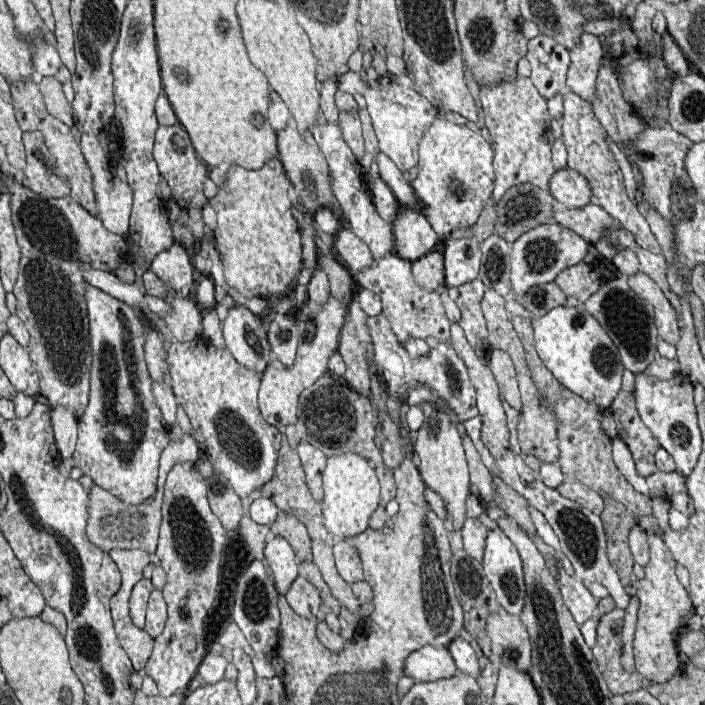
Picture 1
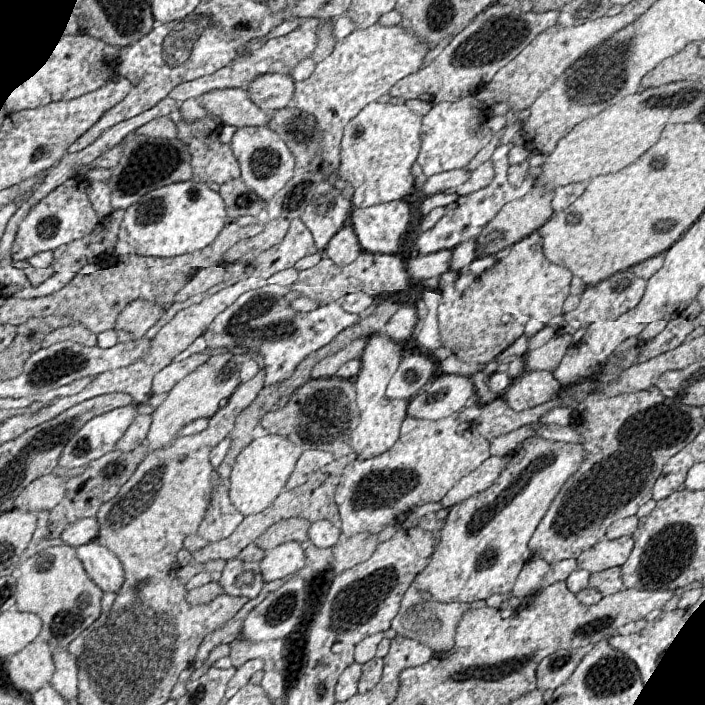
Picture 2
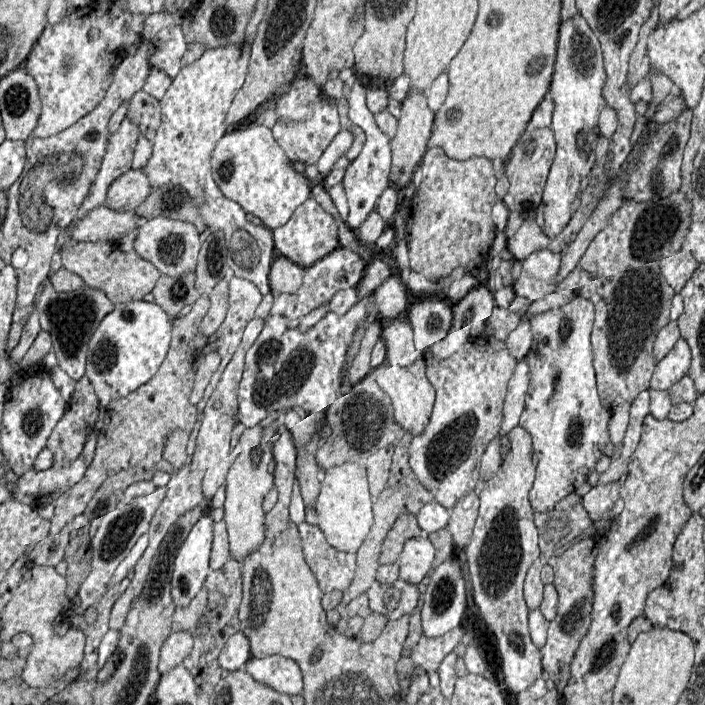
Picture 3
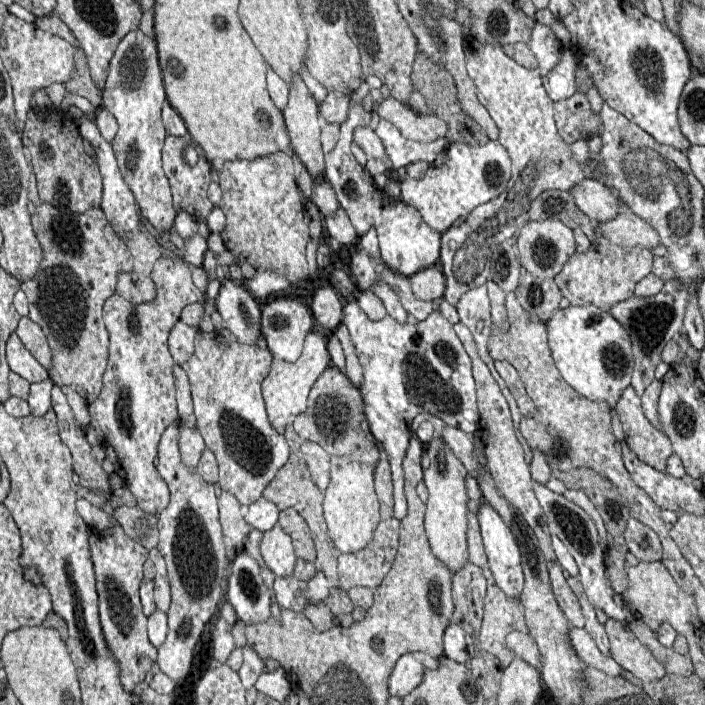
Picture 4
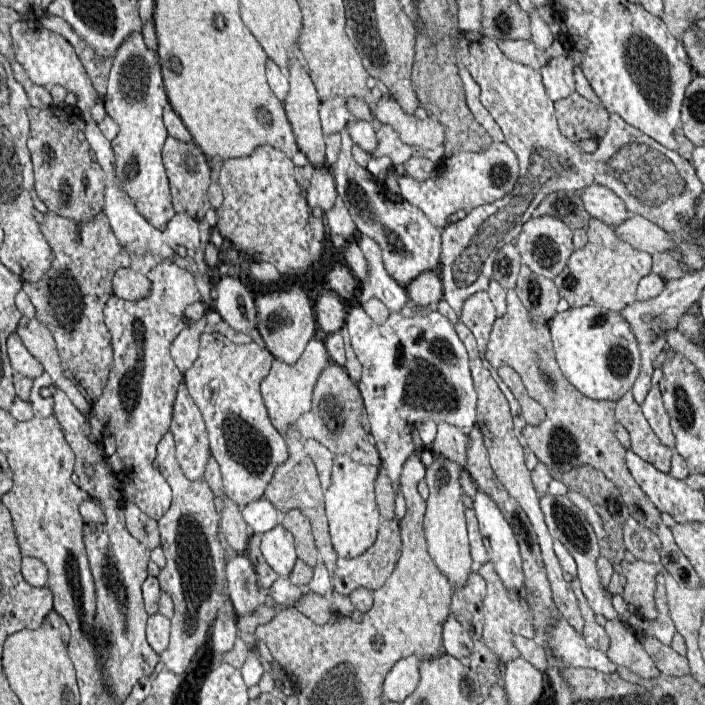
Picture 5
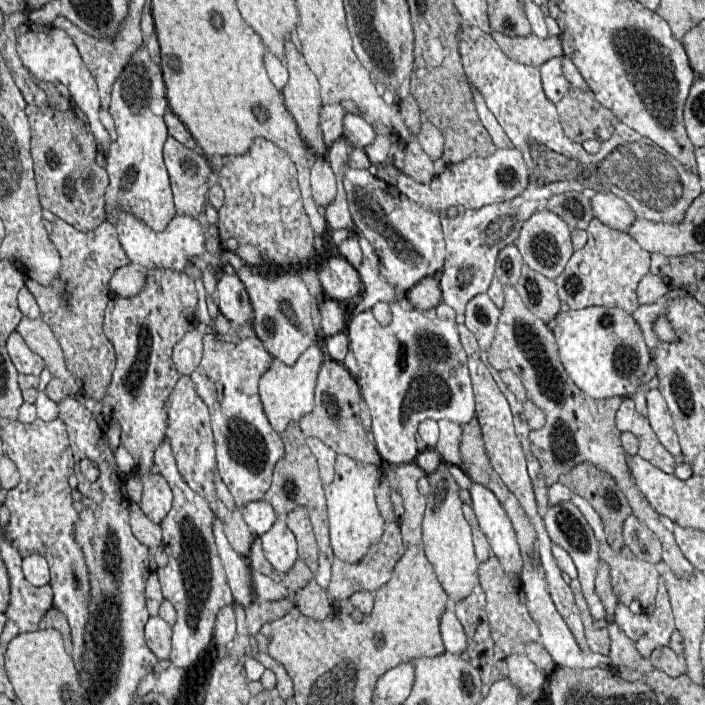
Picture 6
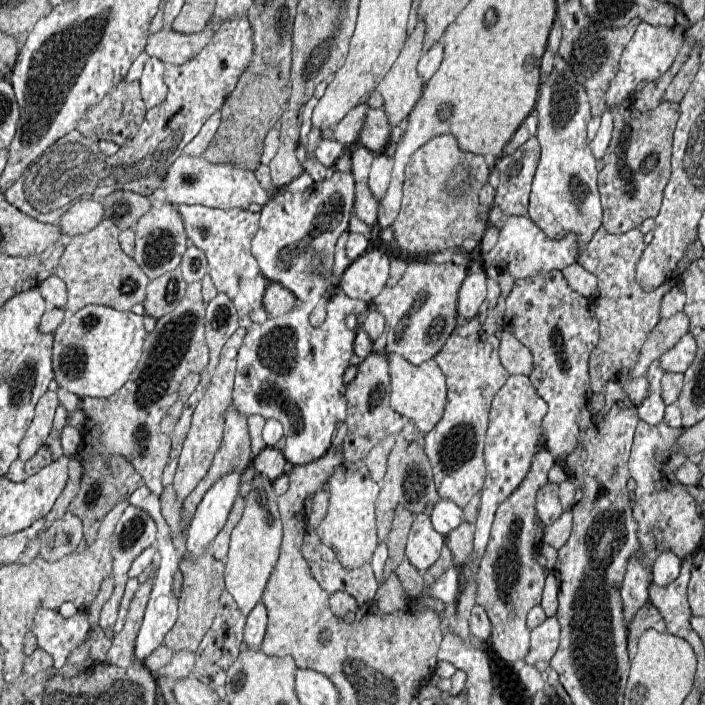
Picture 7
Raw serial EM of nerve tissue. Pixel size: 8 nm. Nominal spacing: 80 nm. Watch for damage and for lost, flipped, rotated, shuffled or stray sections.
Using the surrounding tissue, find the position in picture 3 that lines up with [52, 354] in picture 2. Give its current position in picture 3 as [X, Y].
[107, 527]

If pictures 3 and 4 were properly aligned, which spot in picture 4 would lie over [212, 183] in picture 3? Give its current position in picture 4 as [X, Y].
[502, 187]

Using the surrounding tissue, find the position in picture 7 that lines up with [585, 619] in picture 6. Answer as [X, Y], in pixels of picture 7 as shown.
[119, 619]

